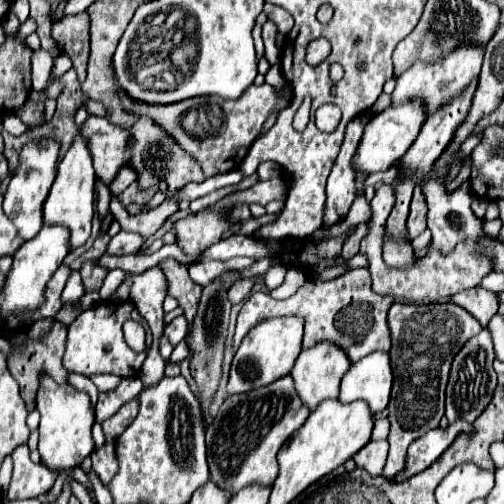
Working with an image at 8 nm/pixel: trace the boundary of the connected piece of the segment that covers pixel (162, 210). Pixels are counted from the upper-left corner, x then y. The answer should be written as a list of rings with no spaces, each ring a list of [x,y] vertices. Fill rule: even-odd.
[[[111,200],[111,214],[119,220],[121,224],[121,230],[127,230],[127,232],[135,232],[143,238],[149,238],[151,234],[155,234],[155,230],[177,210],[177,202],[173,200],[163,200],[157,208],[149,210],[147,214],[139,214],[139,216],[131,216],[125,212],[125,208],[121,206],[121,202],[117,200]]]

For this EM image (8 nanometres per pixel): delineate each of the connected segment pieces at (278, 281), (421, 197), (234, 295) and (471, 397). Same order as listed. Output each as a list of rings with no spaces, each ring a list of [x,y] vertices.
[[[277,264],[277,266],[273,266],[265,274],[265,284],[267,284],[269,290],[273,290],[273,288],[277,288],[277,286],[283,284],[283,278],[285,278],[285,266],[283,264]]]
[[[415,186],[413,200],[411,200],[411,212],[407,218],[407,230],[411,238],[417,238],[427,228],[427,202],[421,186]]]
[[[247,278],[235,280],[235,282],[231,284],[231,288],[229,288],[229,300],[231,300],[233,304],[243,302],[243,300],[247,298],[247,294],[249,294],[251,286],[253,286],[253,282],[251,282],[251,280],[247,280]]]
[[[483,330],[481,334],[477,334],[475,338],[471,338],[455,356],[453,366],[451,366],[451,374],[449,374],[449,384],[447,384],[447,404],[445,404],[445,416],[449,422],[457,422],[457,420],[465,420],[465,422],[473,422],[491,402],[493,392],[497,388],[497,372],[493,370],[493,344],[491,344],[491,336],[487,330]]]

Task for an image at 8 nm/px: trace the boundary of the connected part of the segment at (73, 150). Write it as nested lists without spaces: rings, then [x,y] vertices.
[[[81,134],[73,140],[69,152],[57,168],[57,178],[49,190],[49,196],[43,204],[43,224],[45,226],[65,226],[69,230],[69,246],[71,250],[83,246],[91,234],[91,218],[93,218],[93,192],[95,192],[95,172],[91,164],[91,154],[87,150],[85,138]]]

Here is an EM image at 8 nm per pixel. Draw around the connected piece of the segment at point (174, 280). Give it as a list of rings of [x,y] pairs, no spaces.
[[[173,258],[163,260],[159,266],[165,270],[165,276],[169,278],[169,294],[179,300],[179,306],[183,308],[183,316],[187,318],[189,332],[191,332],[193,318],[197,314],[197,306],[199,306],[199,300],[201,300],[203,286],[195,284],[187,274],[187,266],[173,260]]]

